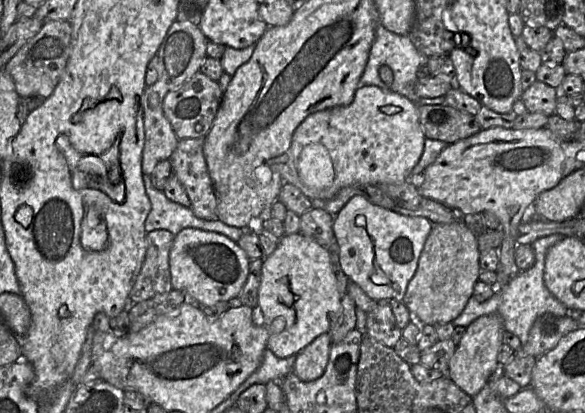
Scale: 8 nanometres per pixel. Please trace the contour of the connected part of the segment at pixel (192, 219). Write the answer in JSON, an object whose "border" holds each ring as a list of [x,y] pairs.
{"border":[[[143,174],[146,194],[151,202],[151,210],[145,220],[147,233],[155,230],[167,230],[176,236],[186,228],[195,228],[225,235],[234,242],[238,242],[244,230],[229,226],[219,220],[209,221],[198,218],[190,207],[184,207],[172,202],[165,196],[164,191],[157,190],[151,182],[150,175]]]}

